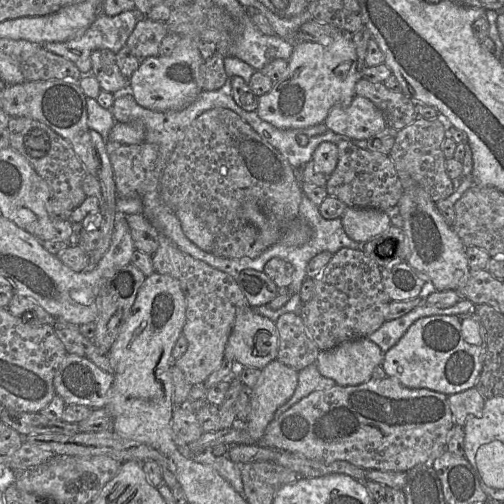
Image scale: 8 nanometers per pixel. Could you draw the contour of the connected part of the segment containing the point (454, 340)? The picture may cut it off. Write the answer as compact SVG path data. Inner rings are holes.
M473 312L434 315L416 320L384 354L381 364L389 377L408 388L424 388L447 396L475 386L483 368L486 333Z

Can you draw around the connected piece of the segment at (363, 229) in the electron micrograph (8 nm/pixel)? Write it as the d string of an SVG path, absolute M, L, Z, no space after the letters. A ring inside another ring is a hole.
M347 206L340 219L345 233L360 243L383 233L391 226L385 211L371 208Z

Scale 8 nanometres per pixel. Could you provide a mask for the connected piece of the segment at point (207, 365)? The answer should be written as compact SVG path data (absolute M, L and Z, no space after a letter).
M159 235L159 247L152 255L155 272L173 277L179 284L186 305L182 335L188 342L186 352L174 361L192 386L202 384L221 365L237 310L249 305L236 280L202 260L181 251L169 238Z

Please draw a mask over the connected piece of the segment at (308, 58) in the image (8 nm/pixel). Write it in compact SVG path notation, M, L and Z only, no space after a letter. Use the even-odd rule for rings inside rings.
M343 33L334 37L328 45L317 42L303 41L296 43L288 60L288 66L283 73L283 79L274 84L272 89L258 97L259 117L279 129L299 129L323 123L330 109L337 104L346 104L355 95L355 85L360 79L358 58L352 33Z

